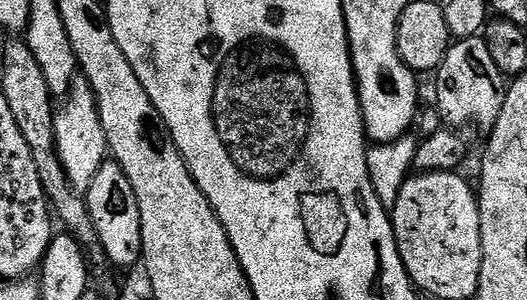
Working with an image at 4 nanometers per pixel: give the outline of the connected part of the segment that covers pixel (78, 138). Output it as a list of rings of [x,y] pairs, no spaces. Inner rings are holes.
[[[77,78],[67,96],[63,97],[56,113],[56,153],[66,170],[69,182],[77,192],[87,193],[90,182],[94,182],[94,174],[98,174],[109,155],[106,134],[102,130],[100,115],[96,109],[96,96],[87,80]]]

